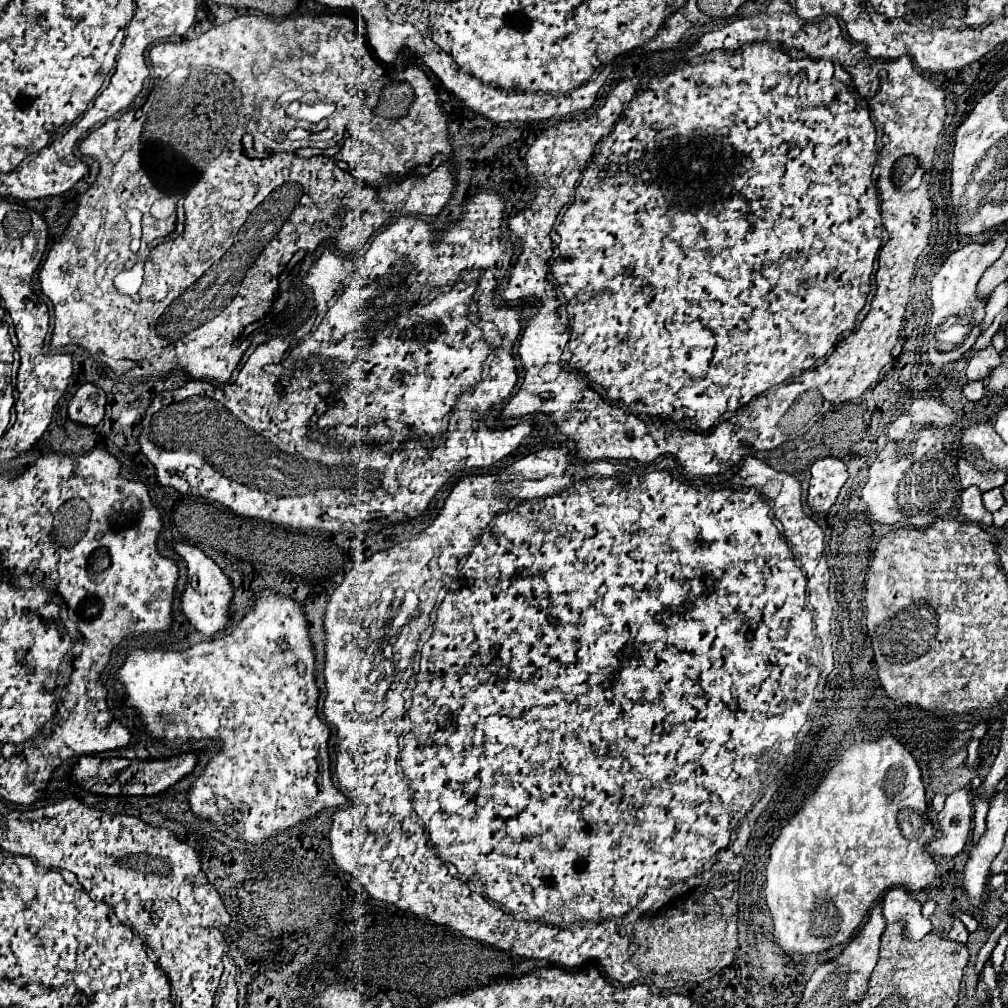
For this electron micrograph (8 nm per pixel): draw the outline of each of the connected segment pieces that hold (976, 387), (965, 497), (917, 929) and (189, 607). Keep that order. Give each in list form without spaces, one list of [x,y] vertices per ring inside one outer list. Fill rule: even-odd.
[[[971,381],[963,387],[963,395],[969,399],[969,401],[979,401],[983,395],[985,395],[985,383],[983,381]]]
[[[967,487],[963,489],[963,495],[961,495],[961,513],[973,521],[973,523],[979,523],[979,525],[991,525],[989,521],[989,511],[983,507],[981,503],[981,491],[977,487]]]
[[[893,887],[883,897],[885,923],[901,923],[909,941],[921,941],[931,931],[931,921],[921,915],[921,903],[901,887]]]
[[[175,543],[173,547],[183,557],[183,561],[187,563],[187,569],[189,569],[189,583],[185,585],[185,591],[183,591],[183,597],[181,597],[181,609],[183,609],[185,617],[203,635],[213,635],[217,631],[223,631],[231,621],[231,601],[233,601],[231,579],[219,569],[219,565],[215,561],[211,561],[195,545]]]

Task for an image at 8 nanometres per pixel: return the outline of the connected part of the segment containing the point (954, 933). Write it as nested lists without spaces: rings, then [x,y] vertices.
[[[953,919],[953,927],[951,927],[951,931],[949,931],[949,939],[953,939],[953,941],[959,941],[959,943],[967,943],[967,937],[969,937],[969,931],[967,931],[967,927],[961,923],[961,919]]]

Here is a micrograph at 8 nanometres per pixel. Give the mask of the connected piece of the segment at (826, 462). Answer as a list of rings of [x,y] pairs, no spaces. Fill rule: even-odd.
[[[823,457],[817,459],[811,467],[811,481],[809,481],[809,497],[807,503],[813,511],[823,513],[827,511],[837,495],[839,489],[847,481],[847,467],[837,457]]]

